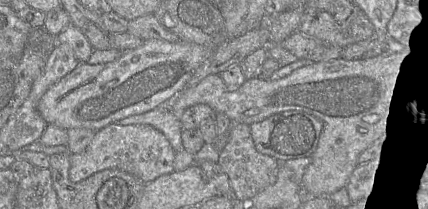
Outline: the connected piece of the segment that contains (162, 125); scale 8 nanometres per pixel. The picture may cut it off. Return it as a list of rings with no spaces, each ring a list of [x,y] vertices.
[[[167,105],[157,107],[143,114],[132,115],[118,120],[114,124],[127,125],[149,125],[160,131],[171,144],[175,152],[184,149],[181,139],[182,126],[180,116],[176,116]]]

